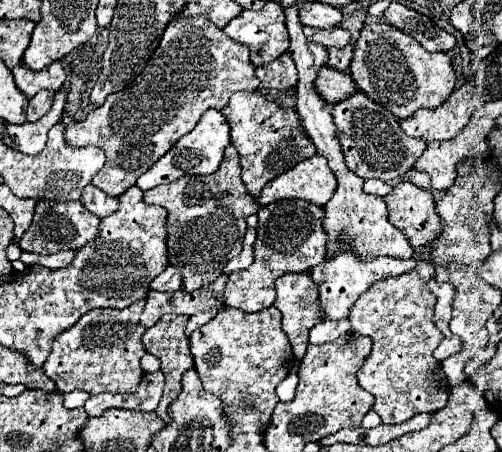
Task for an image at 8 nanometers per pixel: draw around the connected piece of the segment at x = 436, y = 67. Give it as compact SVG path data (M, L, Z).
M386 22L370 24L360 32L360 38L354 44L350 74L368 98L382 104L400 120L410 118L420 108L434 110L442 106L456 86L456 74L446 52L428 52L412 36Z

